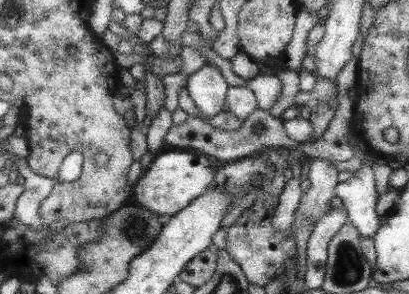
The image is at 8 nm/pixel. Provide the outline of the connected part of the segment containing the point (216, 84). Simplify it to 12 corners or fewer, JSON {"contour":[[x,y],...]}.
{"contour":[[207,64],[186,85],[203,120],[221,112],[229,88]]}

